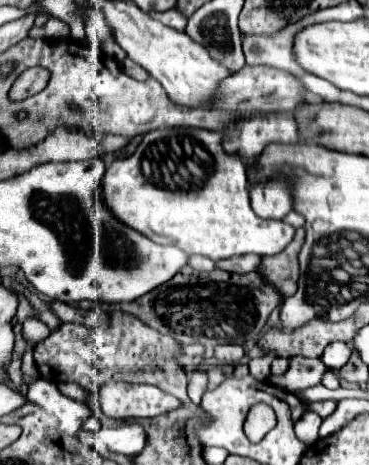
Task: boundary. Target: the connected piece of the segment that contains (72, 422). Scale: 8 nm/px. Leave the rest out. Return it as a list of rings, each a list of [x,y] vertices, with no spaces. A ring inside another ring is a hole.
[[[37,378],[35,382],[29,384],[27,400],[41,406],[51,416],[55,416],[59,430],[69,436],[75,436],[75,432],[81,428],[83,420],[87,420],[91,416],[91,410],[85,402],[75,402],[75,400],[63,396],[57,390],[55,382],[49,382],[45,378]]]

